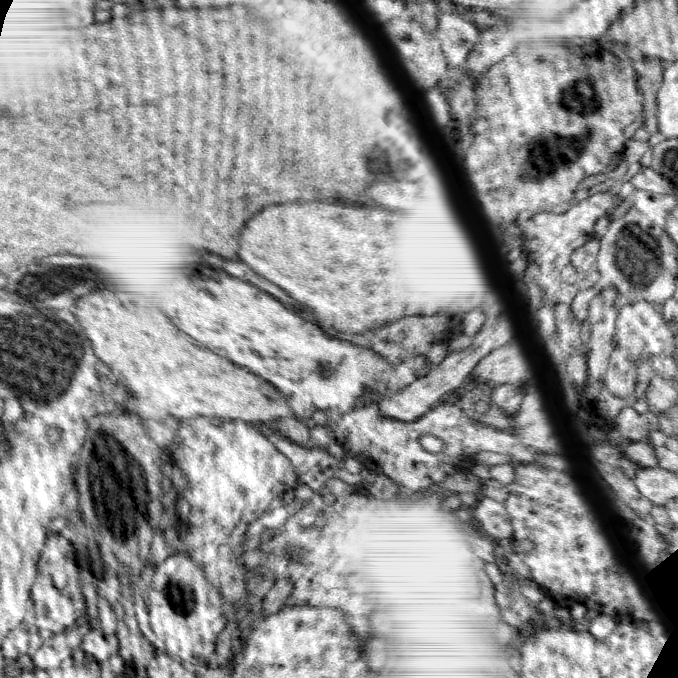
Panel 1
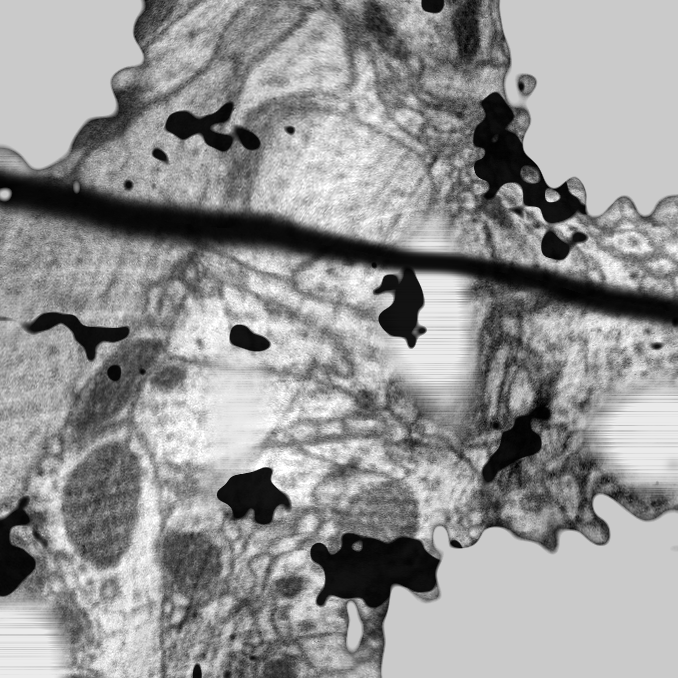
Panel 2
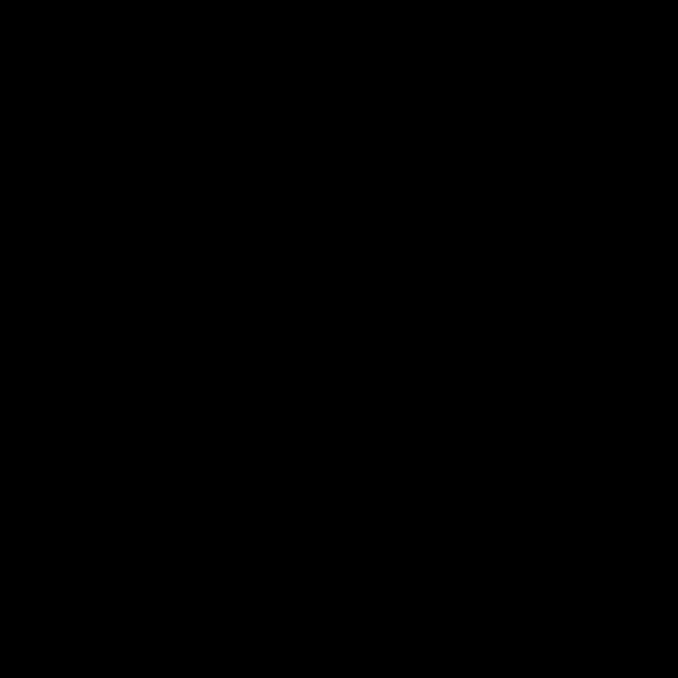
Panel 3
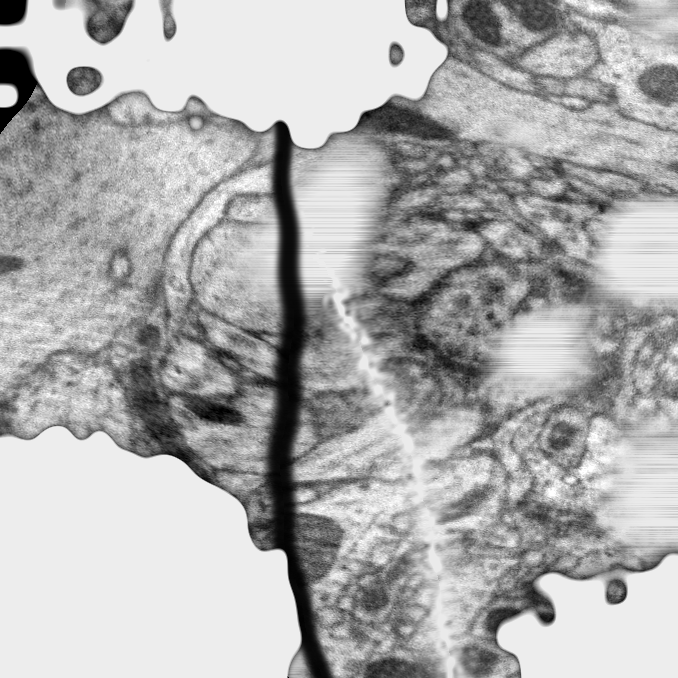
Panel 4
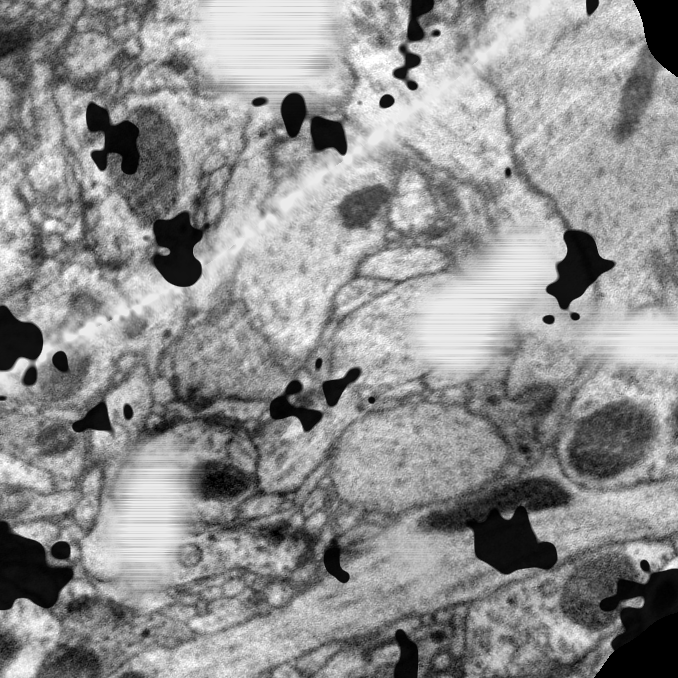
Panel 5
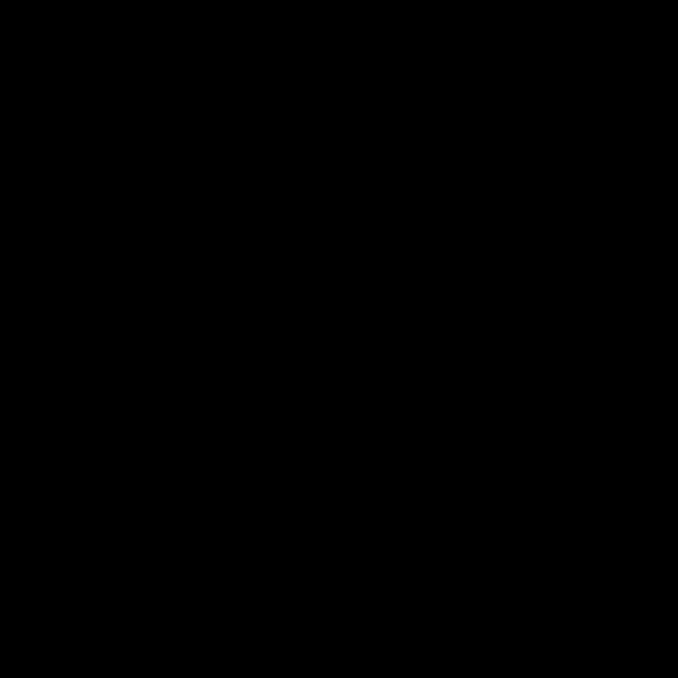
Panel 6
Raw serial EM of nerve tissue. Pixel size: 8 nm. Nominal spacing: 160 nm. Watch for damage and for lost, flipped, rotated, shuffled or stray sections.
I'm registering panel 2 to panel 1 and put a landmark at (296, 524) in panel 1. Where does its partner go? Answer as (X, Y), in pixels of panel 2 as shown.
(370, 498)

